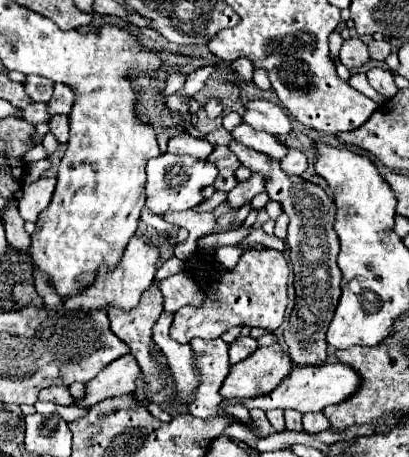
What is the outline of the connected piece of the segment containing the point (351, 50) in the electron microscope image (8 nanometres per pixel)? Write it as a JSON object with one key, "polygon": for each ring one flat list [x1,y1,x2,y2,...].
{"polygon":[[347,39,341,47,339,59,347,69,357,69,369,61,367,45,361,39]]}

